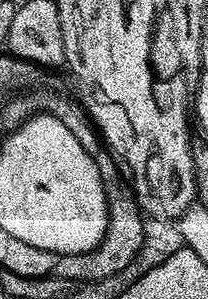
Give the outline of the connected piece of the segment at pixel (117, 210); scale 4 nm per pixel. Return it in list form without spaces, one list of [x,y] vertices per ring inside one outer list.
[[[103,158],[96,159],[95,162],[97,174],[101,174],[107,203],[107,229],[101,242],[88,252],[60,255],[55,261],[54,275],[73,279],[76,282],[97,282],[98,279],[109,278],[110,275],[124,270],[125,266],[129,266],[129,262],[132,262],[141,250],[145,213],[139,207],[139,199],[135,197],[132,181],[125,175],[124,169],[118,163],[115,164],[107,168]]]

